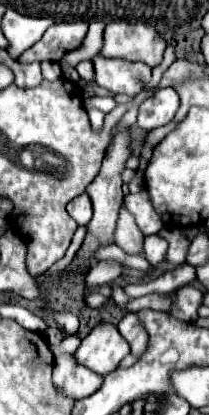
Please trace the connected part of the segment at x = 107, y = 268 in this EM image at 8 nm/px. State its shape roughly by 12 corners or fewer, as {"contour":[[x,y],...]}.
{"contour":[[99,261],[85,275],[85,285],[105,285],[123,273],[117,261]]}

